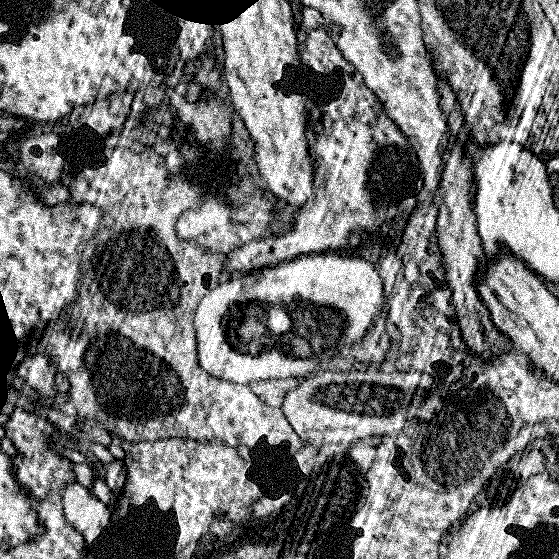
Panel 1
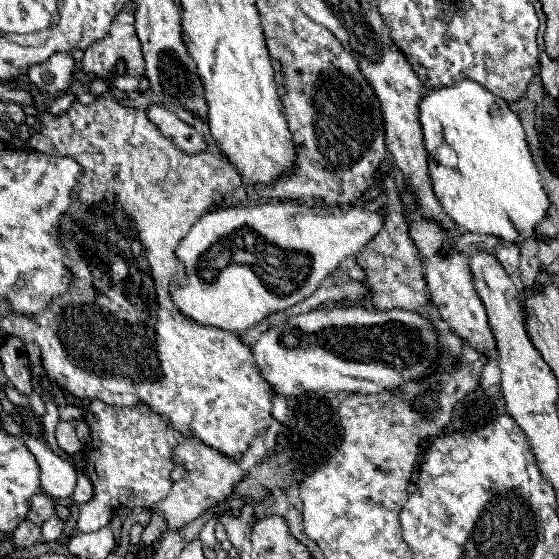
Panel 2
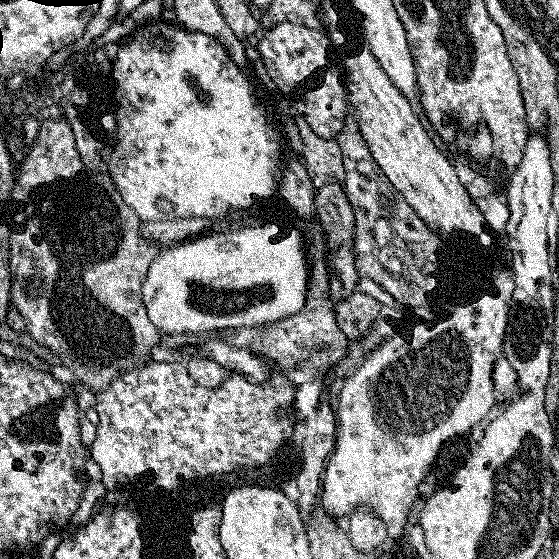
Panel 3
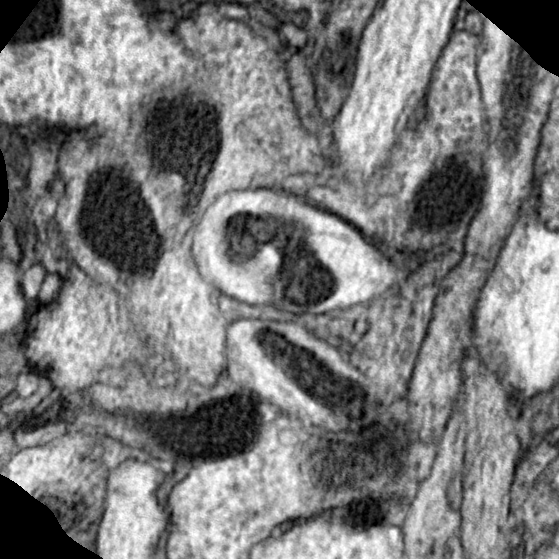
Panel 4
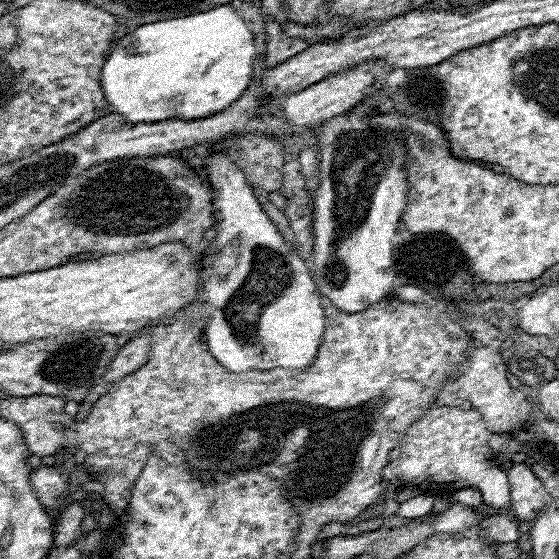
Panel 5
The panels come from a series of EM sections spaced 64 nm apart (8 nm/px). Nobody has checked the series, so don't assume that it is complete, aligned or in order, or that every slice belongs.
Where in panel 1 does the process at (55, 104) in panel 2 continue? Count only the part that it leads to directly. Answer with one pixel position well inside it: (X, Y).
(116, 141)

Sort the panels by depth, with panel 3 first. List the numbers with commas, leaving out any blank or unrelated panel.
3, 1, 4, 2, 5

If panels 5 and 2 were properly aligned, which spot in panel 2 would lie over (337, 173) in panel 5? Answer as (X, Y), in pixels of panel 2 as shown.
(391, 326)

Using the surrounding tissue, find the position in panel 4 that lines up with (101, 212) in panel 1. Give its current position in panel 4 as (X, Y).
(187, 63)

